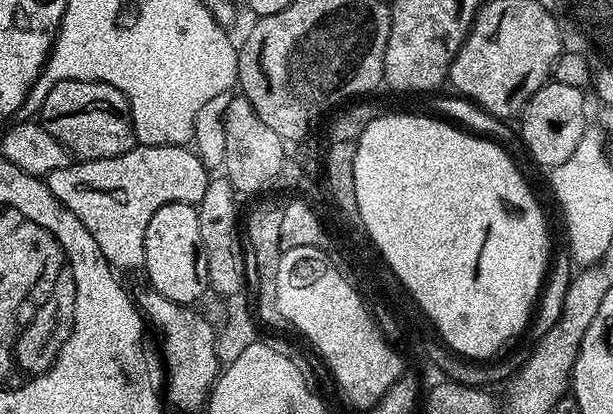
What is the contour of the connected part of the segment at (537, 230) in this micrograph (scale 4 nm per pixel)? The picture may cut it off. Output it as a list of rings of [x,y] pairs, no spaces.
[[[397,111],[385,121],[376,121],[368,133],[362,134],[360,140],[360,157],[354,159],[354,180],[356,193],[360,193],[362,220],[368,221],[370,235],[376,237],[380,249],[384,249],[387,261],[400,269],[400,277],[408,281],[410,292],[416,293],[417,299],[424,301],[424,309],[432,313],[434,329],[439,340],[451,352],[469,359],[492,359],[501,352],[500,349],[511,337],[516,337],[528,325],[528,316],[532,313],[532,304],[540,293],[540,284],[544,281],[544,272],[548,269],[548,221],[544,218],[544,209],[536,202],[532,194],[530,181],[520,181],[516,169],[508,165],[508,157],[494,148],[491,139],[483,135],[473,135],[439,116],[419,117],[416,113]]]

